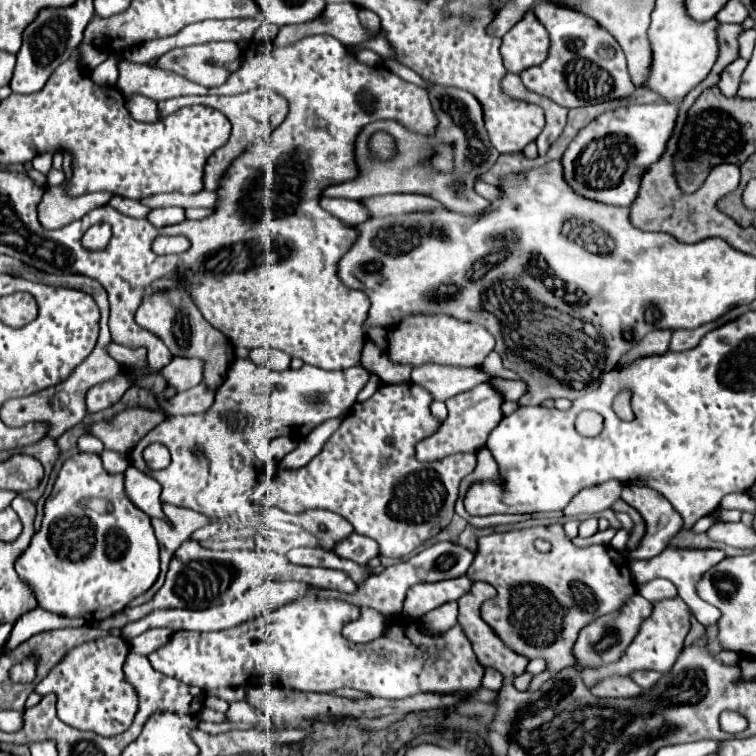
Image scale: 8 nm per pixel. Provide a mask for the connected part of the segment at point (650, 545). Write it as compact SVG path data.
M624 486L622 500L636 508L646 520L646 536L638 550L630 552L630 560L652 558L660 554L668 540L682 530L682 516L658 492L646 486Z

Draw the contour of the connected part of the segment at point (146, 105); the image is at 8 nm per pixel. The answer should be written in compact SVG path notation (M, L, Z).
M144 96L126 98L126 110L138 122L156 122L158 120L156 102L150 100L150 98L144 98Z

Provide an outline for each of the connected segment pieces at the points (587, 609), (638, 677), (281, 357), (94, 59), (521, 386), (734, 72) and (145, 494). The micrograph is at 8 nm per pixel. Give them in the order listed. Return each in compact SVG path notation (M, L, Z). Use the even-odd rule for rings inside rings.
M562 524L534 526L524 530L510 530L504 534L482 536L478 540L478 550L466 576L474 582L476 580L490 582L498 590L498 594L492 600L486 600L480 608L482 620L496 632L496 636L502 642L506 642L510 650L528 656L528 660L542 658L546 660L548 669L559 672L576 664L572 646L578 638L578 632L598 616L616 612L628 600L628 596L636 594L636 584L628 572L628 562L624 562L620 556L622 554L610 546L576 548L566 538ZM536 538L548 540L552 544L552 550L550 552L536 550L534 546Z
M640 670L640 672L634 672L632 676L630 676L638 686L642 686L642 688L652 688L660 678L662 678L662 674L660 672L648 672L648 670Z
M274 352L274 354L268 354L268 364L272 364L272 370L286 370L288 368L288 356L286 352ZM274 356L274 358L272 358Z
M81 44L78 49L82 66L89 70L96 68L108 57L108 54L98 48L94 48L91 44Z
M494 378L494 380L488 380L488 384L494 384L494 388L498 388L498 392L502 392L504 400L518 400L526 392L526 384L522 380Z
M738 58L738 60L734 60L732 64L728 64L728 66L722 70L722 76L720 76L720 80L718 80L716 86L718 86L718 90L720 90L724 96L734 96L734 94L736 94L736 88L738 88L738 84L740 84L740 76L742 76L744 68L746 68L746 60Z
M128 466L128 470L124 472L124 488L126 488L126 496L130 496L130 500L144 510L148 516L160 516L162 514L162 502L160 502L160 484L146 476L144 472L136 470L134 466Z

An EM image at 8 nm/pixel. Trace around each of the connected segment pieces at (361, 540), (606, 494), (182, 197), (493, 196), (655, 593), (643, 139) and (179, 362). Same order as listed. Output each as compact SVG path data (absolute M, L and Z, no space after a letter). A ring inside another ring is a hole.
M352 532L346 540L340 540L340 544L334 546L334 552L342 558L350 558L366 566L370 558L378 556L378 544L374 544L374 540L370 540L368 536Z
M600 484L582 490L578 496L574 496L564 508L565 516L574 517L583 514L596 514L610 508L620 498L620 484Z
M196 192L196 194L154 194L142 200L148 208L160 208L160 206L180 206L180 208L214 208L216 204L216 192Z
M482 180L476 182L476 190L478 190L484 198L488 198L488 200L500 200L500 198L502 198L502 190L500 190L500 188L490 186L490 184L484 184Z
M652 580L644 586L638 588L638 594L644 596L646 600L650 602L658 602L658 600L664 600L664 598L674 598L676 596L676 586L668 580Z
M660 102L618 108L598 116L578 132L578 136L570 142L562 156L562 172L566 176L566 182L570 184L570 188L574 188L576 194L594 202L630 206L640 188L642 174L652 162L662 156L676 122L676 114L678 106ZM590 144L592 158L586 156Z
M174 358L158 374L164 376L164 380L168 384L174 384L174 388L178 388L178 392L184 392L202 382L202 362L188 360L188 358Z

